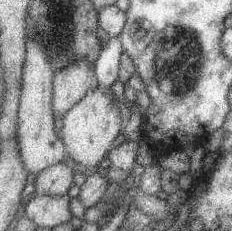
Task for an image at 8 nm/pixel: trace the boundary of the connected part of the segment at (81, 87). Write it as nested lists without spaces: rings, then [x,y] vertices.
[[[85,59],[60,70],[53,77],[51,108],[54,116],[65,116],[65,113],[73,108],[88,93],[88,90],[98,86],[95,71]]]

